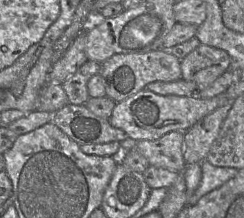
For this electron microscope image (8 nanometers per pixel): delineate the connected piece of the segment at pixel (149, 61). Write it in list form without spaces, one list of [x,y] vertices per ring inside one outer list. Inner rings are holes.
[[[163,48],[141,54],[113,55],[101,63],[100,74],[106,82],[106,96],[118,103],[146,89],[149,83],[178,81],[182,79],[180,61]]]

